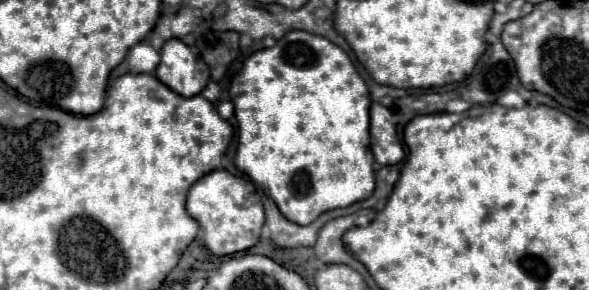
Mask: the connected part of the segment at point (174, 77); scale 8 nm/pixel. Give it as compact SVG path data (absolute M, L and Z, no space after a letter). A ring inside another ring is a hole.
M171 38L161 48L161 62L155 70L155 76L165 82L173 92L191 98L201 94L209 82L207 64L197 58L187 44L177 38Z

